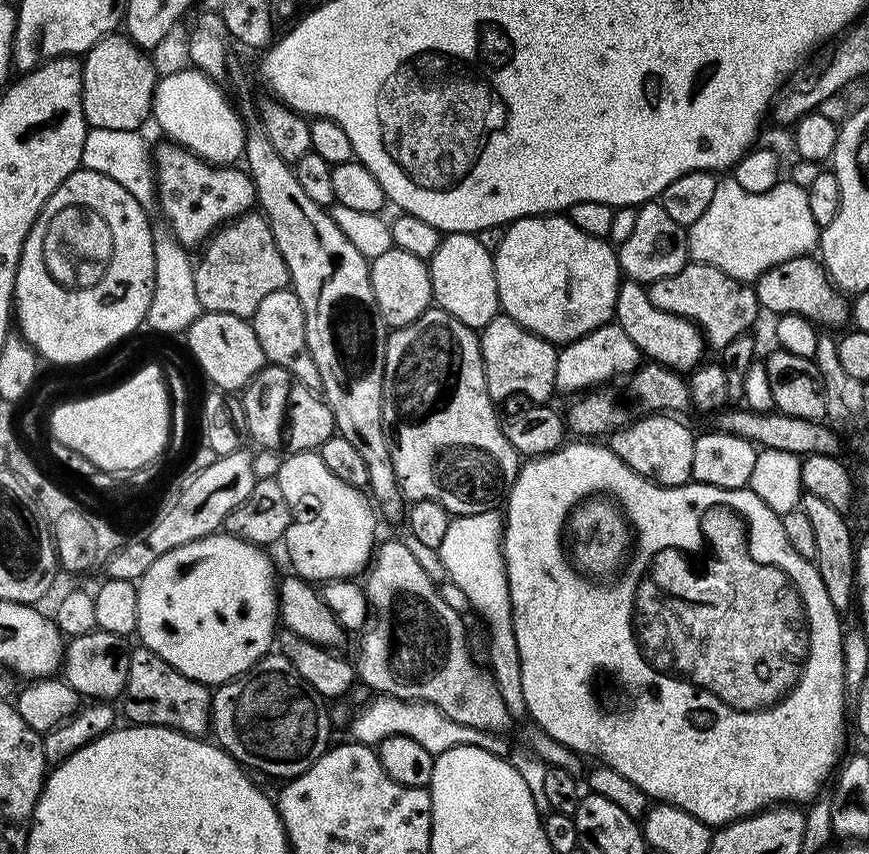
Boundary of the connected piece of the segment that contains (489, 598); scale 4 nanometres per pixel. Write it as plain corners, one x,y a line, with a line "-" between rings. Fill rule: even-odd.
499,511
457,516
452,519
450,526
446,526
446,538
442,538
438,556
449,578
456,583
457,590
480,611
488,627
488,660
492,663
490,675
509,713
513,717
524,718
528,716
528,707
522,694
522,666
512,625
512,603
508,575
504,569
503,539
504,518

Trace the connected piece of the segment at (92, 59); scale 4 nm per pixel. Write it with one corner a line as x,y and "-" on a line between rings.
113,34
99,40
83,57
84,117
91,127
135,132
144,119
149,119
152,101
146,98
150,88
144,85
144,79
151,74
152,64
144,56
127,35

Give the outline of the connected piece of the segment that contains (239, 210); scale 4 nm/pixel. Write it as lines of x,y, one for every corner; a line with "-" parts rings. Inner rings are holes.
163,142
155,145
154,148
154,175
156,177
156,194
158,197
159,211
164,211
167,227
172,229
172,233
177,240
185,246
203,245
211,237
217,228
234,220
238,216
243,216
256,204
256,187
252,185
252,180
248,177
247,171
236,166
221,166
210,164
207,160
200,159
194,152
180,147
179,144

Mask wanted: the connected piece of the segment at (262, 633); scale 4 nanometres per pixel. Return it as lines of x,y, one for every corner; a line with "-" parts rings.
213,534
211,536
203,536
200,540
195,540
194,542
190,542
189,544
183,544
182,546
178,546
174,550
170,550
166,554
162,554
160,557
157,558
156,561
150,565
149,569
146,570
143,577
138,580
136,584
136,593
138,594
138,622
136,623
136,631
135,635
137,637
140,636
139,643
143,645
145,648
149,648
154,654
158,654
167,664
170,665
171,668
177,668
182,674
186,674
190,678
194,678
199,682
199,684
207,684
209,686
219,686
224,683
225,680
233,680
235,676
243,676
245,672
248,671
252,665
258,663
263,656
269,655
270,649
268,648
271,646
273,647
274,641
277,639
278,636
278,596
277,593
274,591
274,580
272,584
272,560
270,557
267,556
265,549
258,544
251,544
250,542
246,542
245,540
239,540
236,536
230,536
227,534

